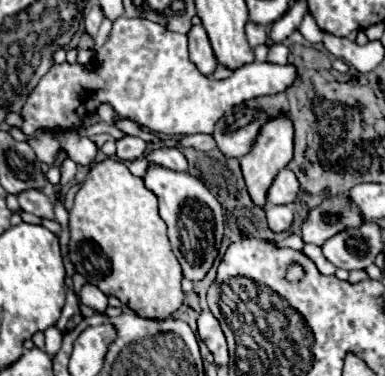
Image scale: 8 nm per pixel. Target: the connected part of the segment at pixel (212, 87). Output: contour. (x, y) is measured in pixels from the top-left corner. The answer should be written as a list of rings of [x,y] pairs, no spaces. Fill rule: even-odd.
[[[118,18],[112,26],[110,38],[102,48],[96,48],[96,68],[88,70],[90,66],[80,64],[54,64],[50,72],[38,82],[34,92],[28,96],[24,108],[22,108],[22,132],[34,134],[36,130],[52,130],[52,132],[64,132],[64,130],[76,130],[80,128],[84,116],[90,116],[96,112],[96,108],[102,102],[108,102],[122,118],[130,118],[138,124],[144,124],[152,128],[154,132],[164,132],[170,136],[186,136],[186,134],[212,134],[214,124],[220,120],[224,112],[228,112],[232,106],[258,98],[264,94],[278,94],[284,92],[296,78],[296,68],[290,64],[278,66],[270,62],[252,62],[232,72],[226,80],[212,80],[208,76],[202,76],[198,68],[188,58],[188,44],[186,36],[178,32],[170,32],[164,26],[144,20],[144,18]]]

